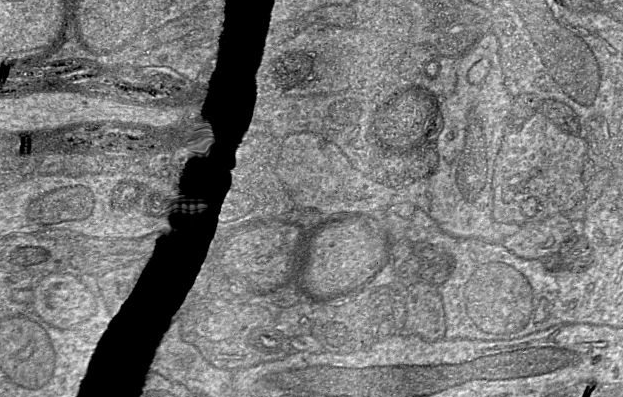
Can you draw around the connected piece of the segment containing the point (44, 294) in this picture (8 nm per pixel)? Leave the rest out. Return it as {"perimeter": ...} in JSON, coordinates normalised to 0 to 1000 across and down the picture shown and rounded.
{"perimeter":[[[122,685],[69,690],[53,738],[51,776],[56,788],[74,814],[95,829],[109,829],[138,809],[154,776],[151,743],[128,708]]]}

